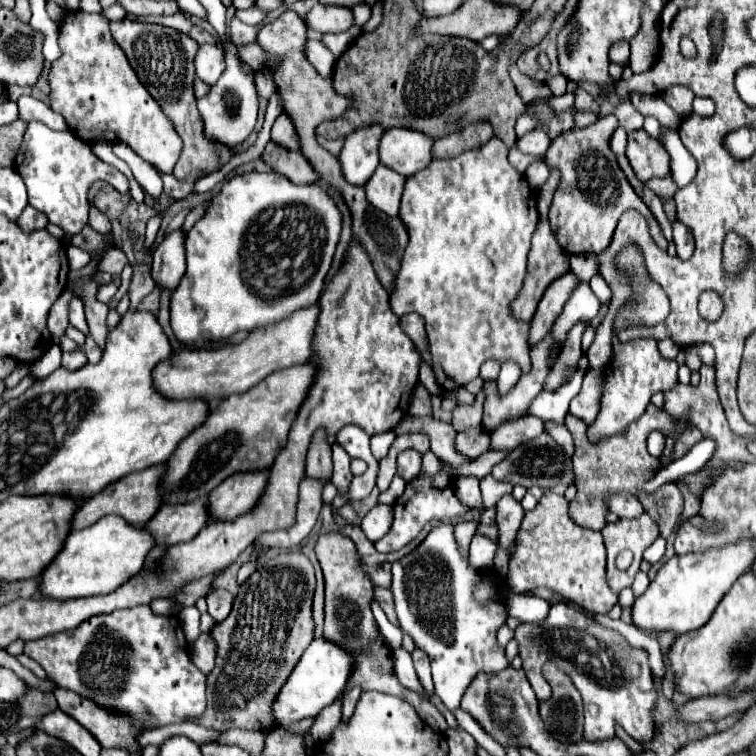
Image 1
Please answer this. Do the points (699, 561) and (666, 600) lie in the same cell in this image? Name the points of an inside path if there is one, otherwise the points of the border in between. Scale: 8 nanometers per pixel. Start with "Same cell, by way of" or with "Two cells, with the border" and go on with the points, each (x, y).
Same cell, by way of (668, 601)

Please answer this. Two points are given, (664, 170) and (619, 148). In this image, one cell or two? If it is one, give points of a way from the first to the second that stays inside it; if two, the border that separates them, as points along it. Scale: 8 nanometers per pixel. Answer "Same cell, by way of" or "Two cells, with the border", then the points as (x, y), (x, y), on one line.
Two cells, with the border (628, 133), (628, 146), (626, 148), (626, 156), (630, 161), (630, 164), (636, 174)

